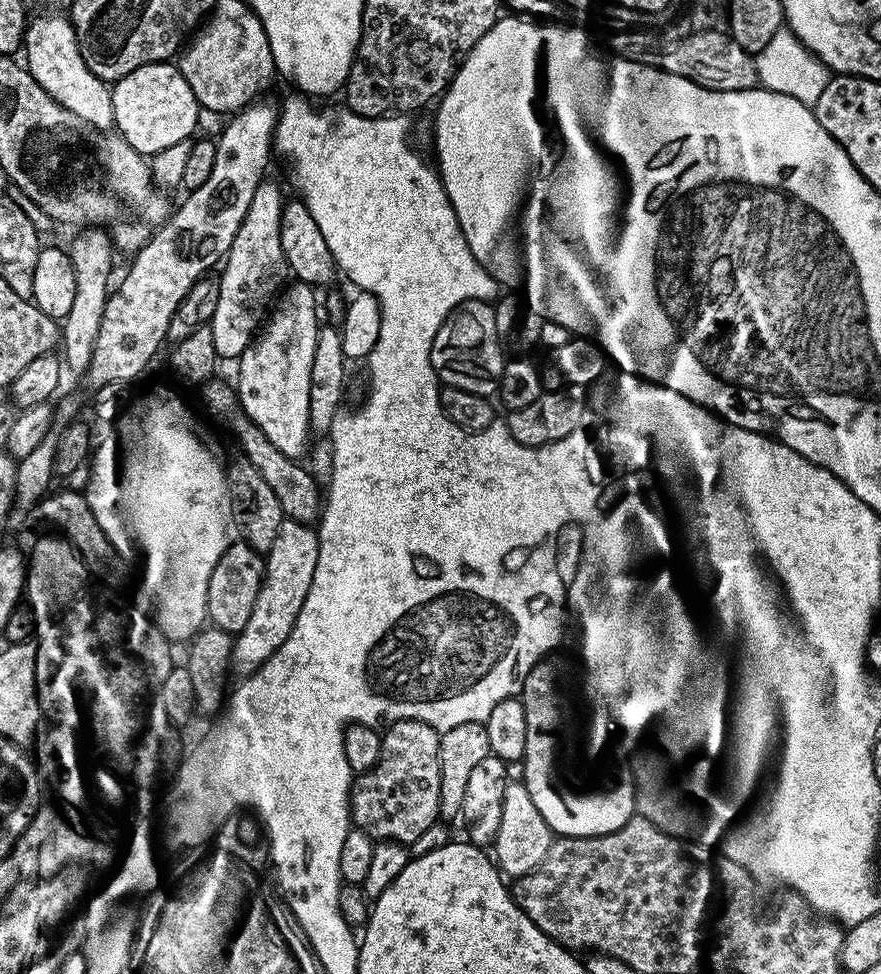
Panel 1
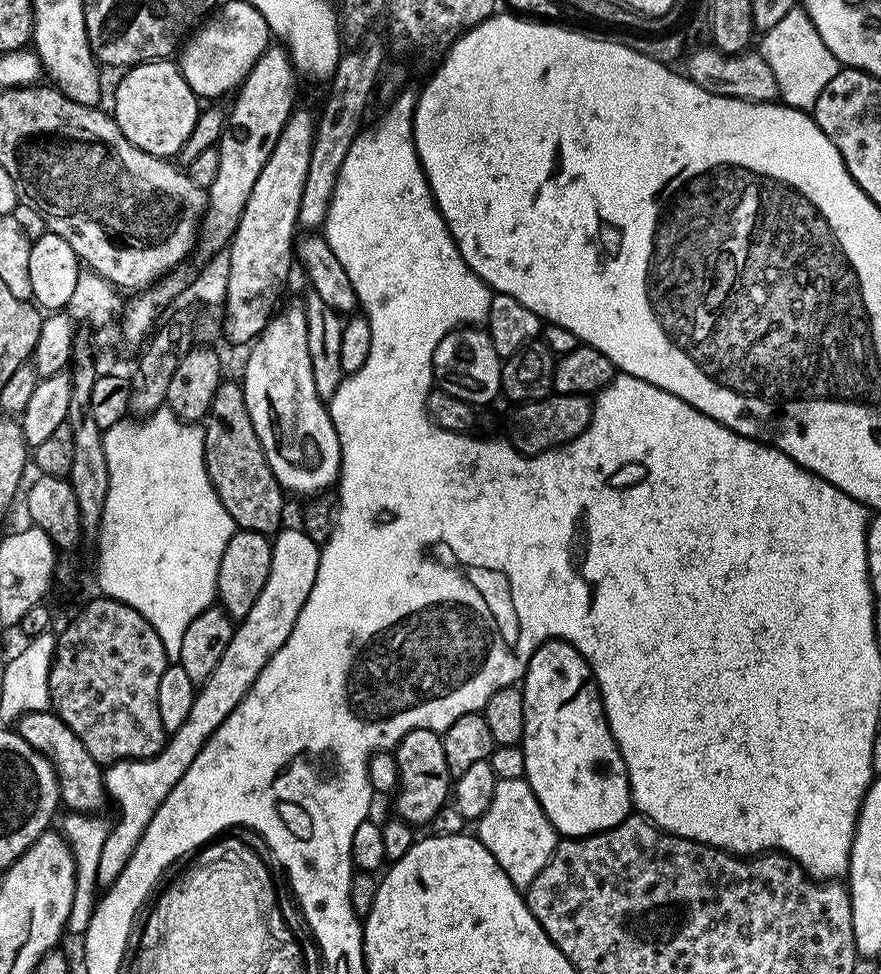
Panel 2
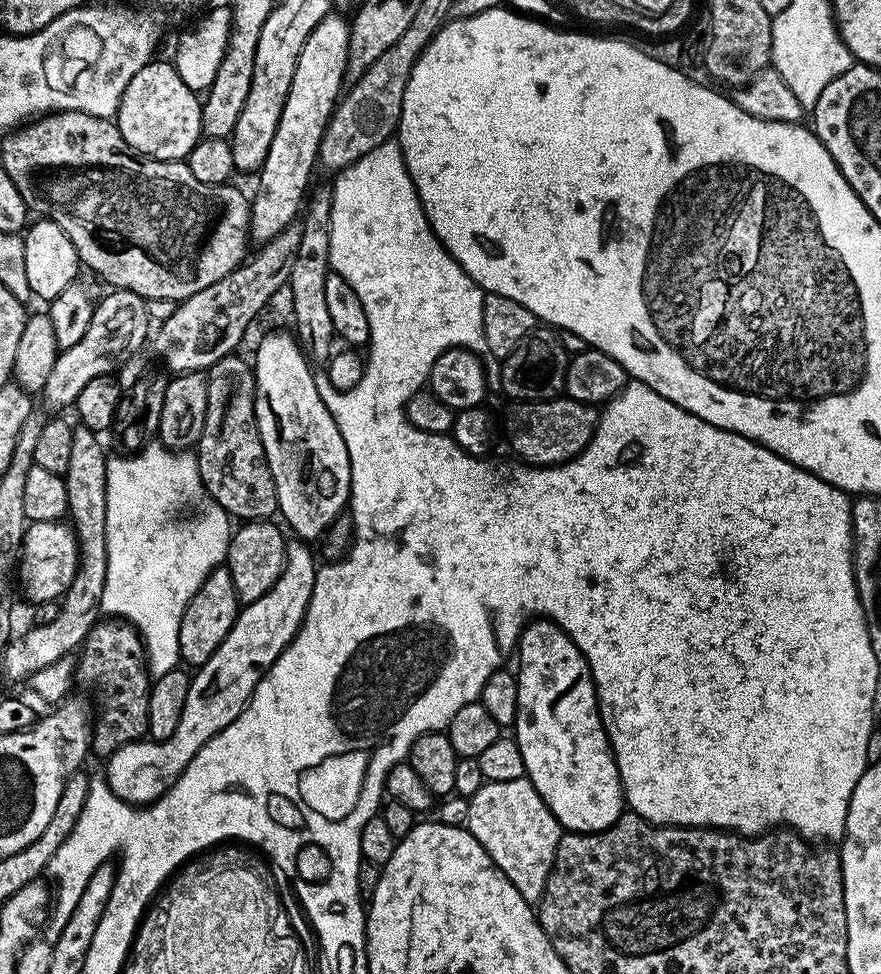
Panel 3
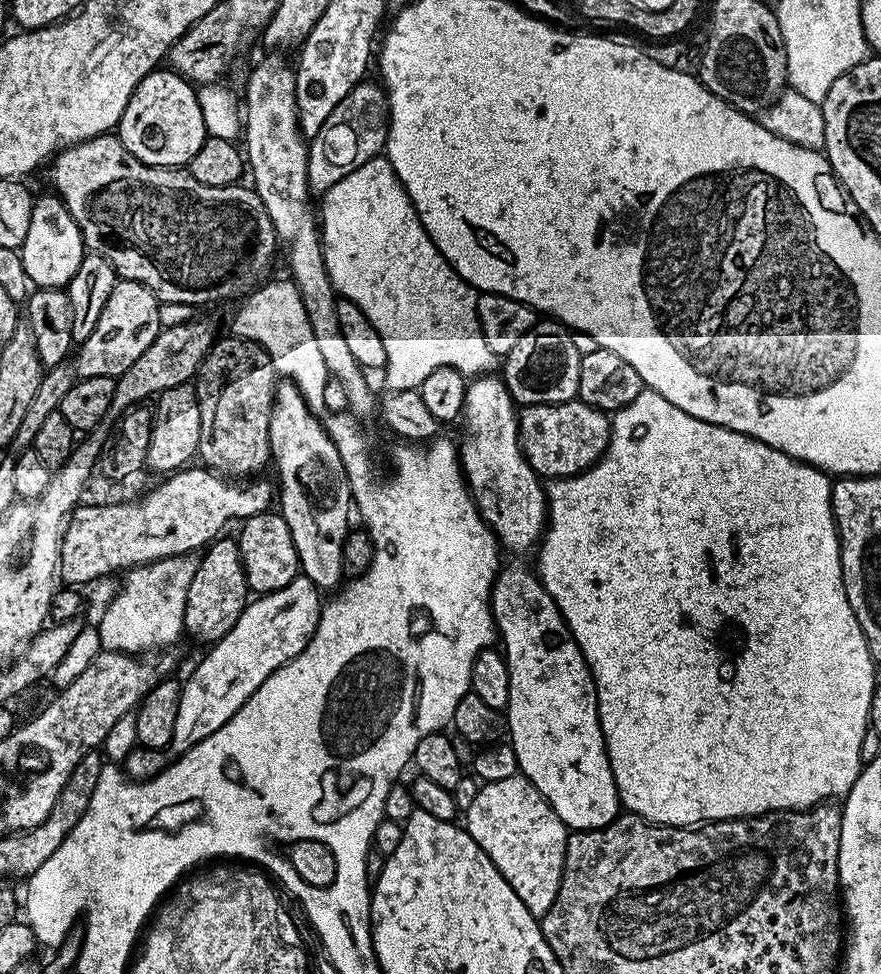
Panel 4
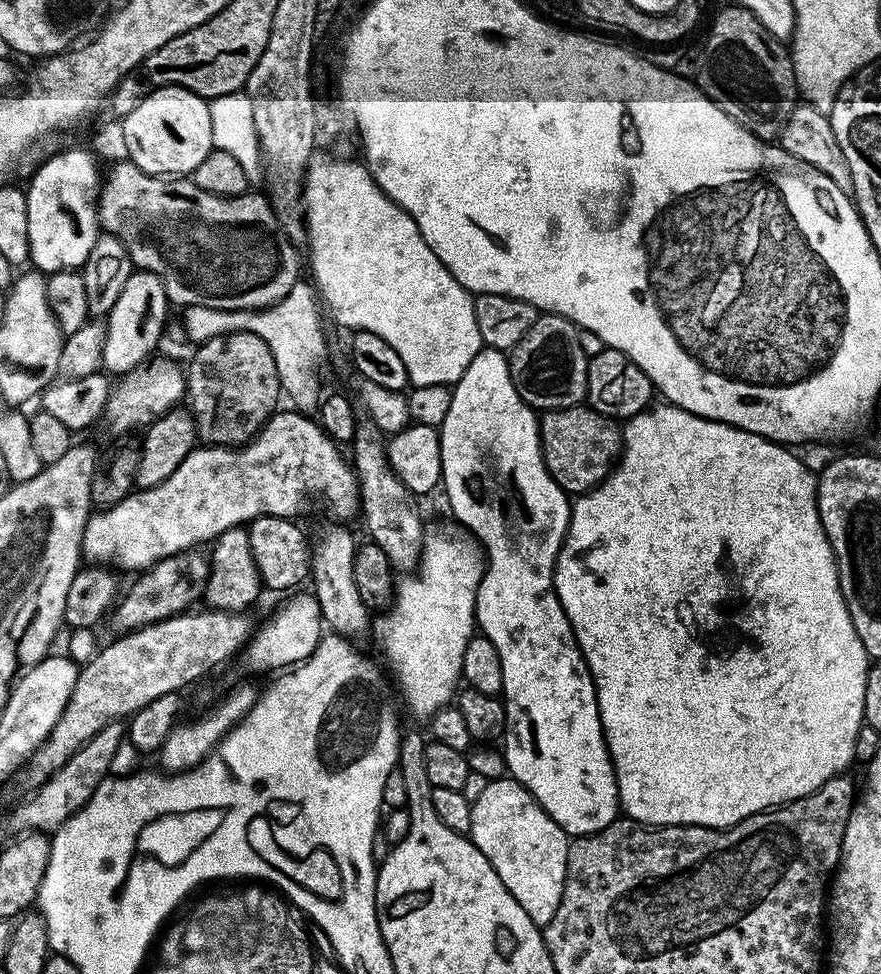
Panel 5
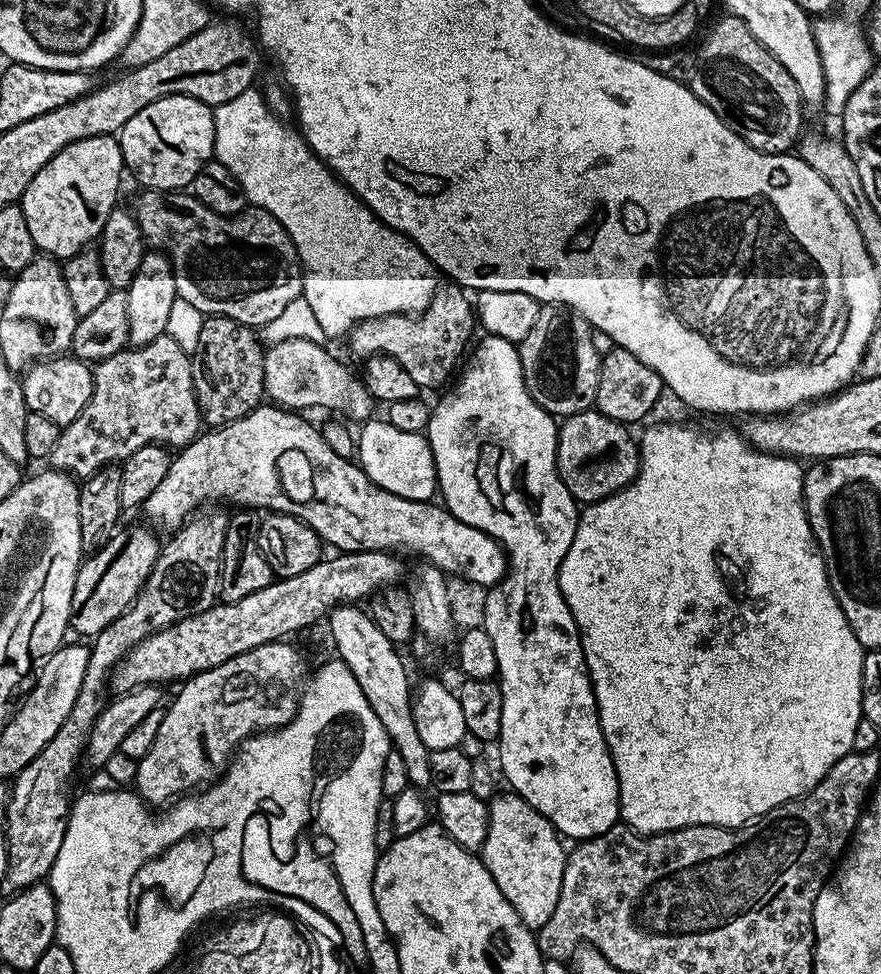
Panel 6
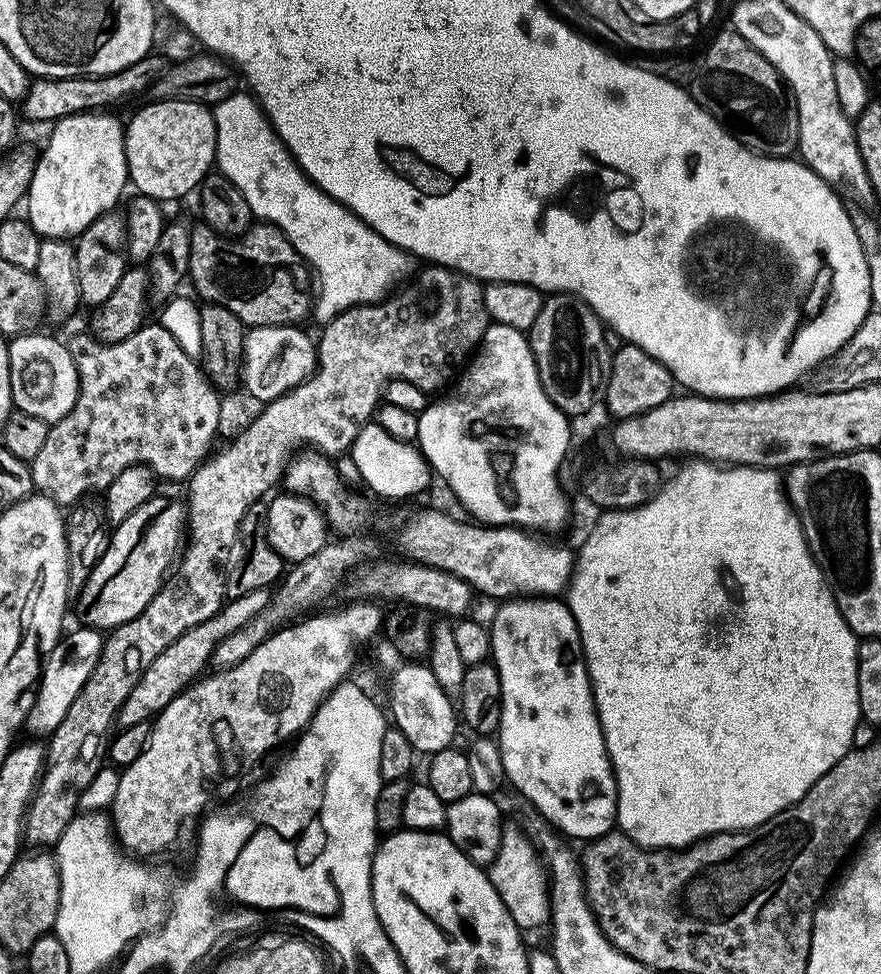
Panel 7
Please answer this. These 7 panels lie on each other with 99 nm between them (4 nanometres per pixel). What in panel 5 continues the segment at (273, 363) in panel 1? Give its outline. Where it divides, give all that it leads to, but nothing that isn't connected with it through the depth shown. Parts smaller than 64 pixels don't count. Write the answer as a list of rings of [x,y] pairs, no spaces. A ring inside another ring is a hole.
[[[328,522],[328,525],[320,532],[320,537],[314,540],[314,551],[310,556],[310,585],[311,591],[316,597],[320,614],[325,625],[328,624],[333,633],[345,638],[357,638],[363,632],[367,633],[370,628],[370,610],[362,602],[362,594],[358,594],[358,586],[354,586],[354,554],[358,547],[358,540],[355,540],[347,532],[345,525],[340,522]]]

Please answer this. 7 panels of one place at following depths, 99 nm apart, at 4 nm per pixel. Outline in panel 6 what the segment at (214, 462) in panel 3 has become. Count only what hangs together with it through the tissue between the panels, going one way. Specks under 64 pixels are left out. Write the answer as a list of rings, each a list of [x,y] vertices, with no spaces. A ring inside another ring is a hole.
[[[208,316],[205,321],[196,336],[196,353],[193,351],[190,356],[192,377],[203,423],[219,426],[250,414],[265,399],[266,348],[253,329],[234,318]]]

